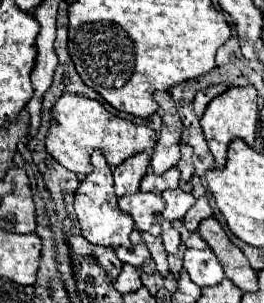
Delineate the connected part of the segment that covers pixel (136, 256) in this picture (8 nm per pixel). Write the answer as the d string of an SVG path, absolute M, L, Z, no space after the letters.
M133 231L131 233L131 243L133 243L133 249L131 251L125 249L125 247L117 247L115 253L121 259L121 263L129 263L133 267L141 267L141 263L149 257L149 249L145 247L139 231Z

